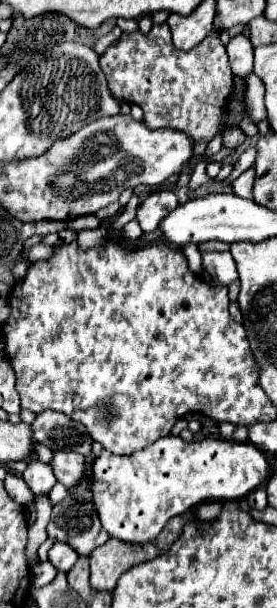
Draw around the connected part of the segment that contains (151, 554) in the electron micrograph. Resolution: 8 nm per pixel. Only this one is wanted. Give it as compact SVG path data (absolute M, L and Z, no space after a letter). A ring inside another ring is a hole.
M171 529L161 533L157 541L149 541L145 545L129 545L117 539L109 539L103 547L97 547L91 555L91 587L97 591L113 591L117 579L129 571L131 567L155 559L161 555L169 545Z

